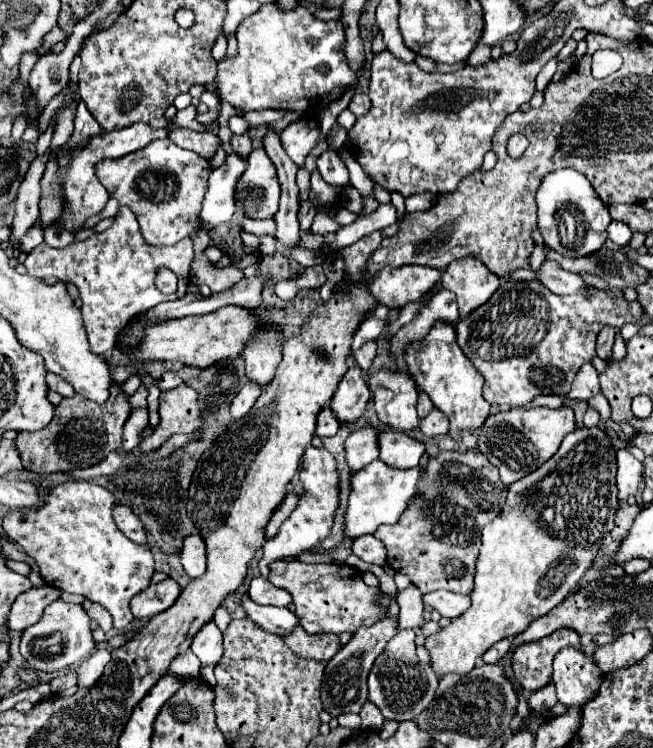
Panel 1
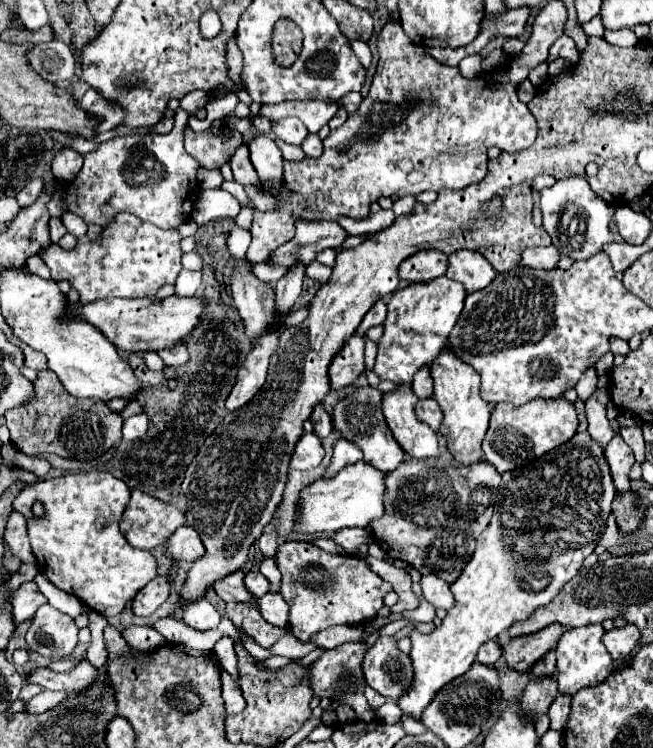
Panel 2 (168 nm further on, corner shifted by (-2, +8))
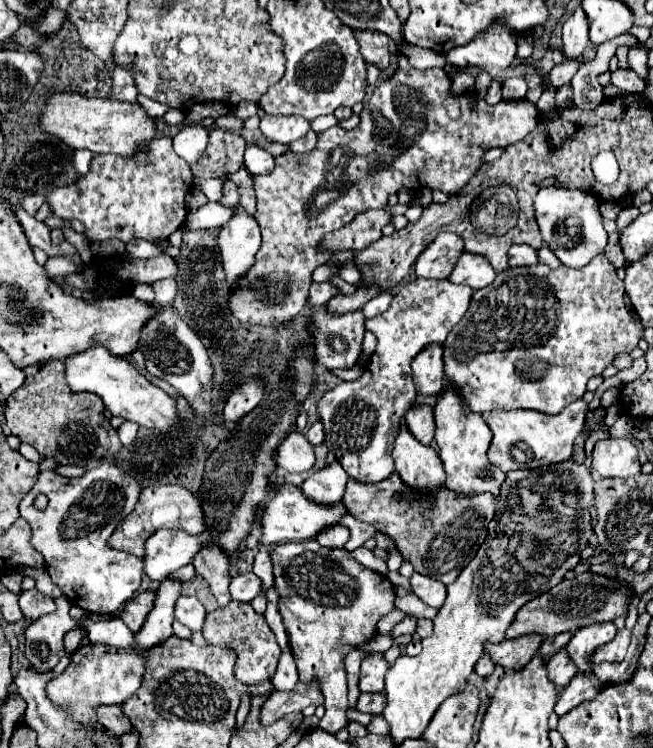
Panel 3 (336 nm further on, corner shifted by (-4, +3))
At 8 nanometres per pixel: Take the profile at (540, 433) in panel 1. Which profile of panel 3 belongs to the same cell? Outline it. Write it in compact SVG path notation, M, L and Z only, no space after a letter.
M579 399L571 405L567 405L557 415L547 413L535 413L535 411L491 411L485 413L485 421L489 423L493 431L493 441L489 447L489 461L497 465L501 471L515 471L515 469L535 469L541 465L551 465L565 461L573 455L573 441L581 433L585 423L585 401Z

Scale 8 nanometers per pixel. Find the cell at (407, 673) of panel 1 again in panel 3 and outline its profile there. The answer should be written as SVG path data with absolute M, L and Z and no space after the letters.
M369 653L361 663L361 693L383 693L385 691L385 673L391 665L383 653Z

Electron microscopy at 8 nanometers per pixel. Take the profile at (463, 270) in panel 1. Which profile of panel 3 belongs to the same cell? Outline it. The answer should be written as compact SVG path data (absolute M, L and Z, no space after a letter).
M461 253L453 273L449 275L449 281L457 285L469 285L471 289L477 291L491 285L495 277L497 273L493 271L493 267L485 257L473 253Z

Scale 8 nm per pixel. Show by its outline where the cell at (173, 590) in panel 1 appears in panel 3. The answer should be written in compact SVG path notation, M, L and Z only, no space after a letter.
M147 589L143 593L139 593L137 597L133 597L123 609L121 609L121 619L123 623L131 629L131 631L139 631L143 621L147 619L149 611L153 609L153 601L155 601L155 591Z

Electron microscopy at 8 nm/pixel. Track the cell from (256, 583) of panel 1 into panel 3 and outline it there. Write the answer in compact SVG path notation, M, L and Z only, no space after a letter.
M241 573L233 577L229 591L235 601L253 601L253 597L261 593L261 581L257 581L255 573Z

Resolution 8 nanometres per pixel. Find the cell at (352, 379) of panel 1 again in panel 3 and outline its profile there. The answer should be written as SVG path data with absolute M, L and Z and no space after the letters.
M313 283L309 291L309 301L313 303L315 311L311 313L311 323L313 323L313 345L315 345L315 359L319 365L327 367L329 371L335 369L351 369L359 355L361 355L361 343L363 343L363 333L365 333L365 317L361 311L345 313L345 315L331 315L325 313L325 303L337 295L337 289L331 283Z

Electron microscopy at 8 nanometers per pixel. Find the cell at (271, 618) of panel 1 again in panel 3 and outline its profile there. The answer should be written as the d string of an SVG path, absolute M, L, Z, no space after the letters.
M205 543L203 549L195 555L193 559L195 571L207 581L211 593L215 595L217 603L221 607L231 603L229 597L229 559L225 557L225 553L221 553L221 549L213 543Z

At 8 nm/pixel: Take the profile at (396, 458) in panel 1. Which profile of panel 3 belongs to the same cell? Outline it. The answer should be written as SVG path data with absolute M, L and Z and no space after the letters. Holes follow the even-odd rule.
M415 279L409 285L405 285L393 297L389 309L383 315L379 315L377 319L367 319L365 321L367 331L375 333L375 337L377 337L377 349L375 349L375 353L373 353L373 357L367 365L367 371L363 373L361 379L341 383L335 389L327 391L319 401L319 417L325 425L325 445L341 461L343 469L351 477L359 479L361 483L379 483L395 471L393 457L389 455L389 439L395 435L397 425L399 425L395 417L403 417L405 411L411 407L413 399L417 397L415 385L413 385L413 379L411 379L411 361L427 345L431 345L431 343L441 345L445 341L449 331L465 315L465 311L469 307L469 301L471 301L471 295L473 295L473 289L469 289L467 285L453 285L447 279L443 279L443 281ZM377 417L381 417L381 419L385 417L385 425L377 427Z

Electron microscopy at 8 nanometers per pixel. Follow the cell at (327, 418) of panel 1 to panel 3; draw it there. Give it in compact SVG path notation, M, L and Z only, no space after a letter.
M315 421L307 433L307 439L311 441L311 445L321 445L323 439L325 439L325 433L323 433L323 425L321 421Z

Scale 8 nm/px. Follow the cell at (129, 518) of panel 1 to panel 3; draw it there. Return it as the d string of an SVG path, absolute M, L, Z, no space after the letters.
M151 485L141 491L141 497L135 505L135 511L127 515L127 519L117 527L113 537L109 539L109 545L113 549L143 557L145 555L145 541L159 529L181 529L189 535L199 535L203 525L203 513L199 505L199 497L191 491L179 487L179 485Z

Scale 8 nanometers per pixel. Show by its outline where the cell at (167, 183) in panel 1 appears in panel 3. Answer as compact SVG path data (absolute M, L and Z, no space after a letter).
M155 137L133 157L95 155L89 173L67 187L59 187L47 195L53 215L61 219L79 219L91 241L121 239L129 243L133 237L147 241L167 239L187 217L185 195L193 187L193 173L185 159L173 151L171 137Z

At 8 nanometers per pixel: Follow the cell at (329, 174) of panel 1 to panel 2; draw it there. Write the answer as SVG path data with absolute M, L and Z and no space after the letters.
M309 134L309 136L303 140L301 148L303 148L303 152L305 152L309 158L317 158L317 156L321 156L321 152L323 152L323 144L321 144L321 138L319 138L317 134Z

